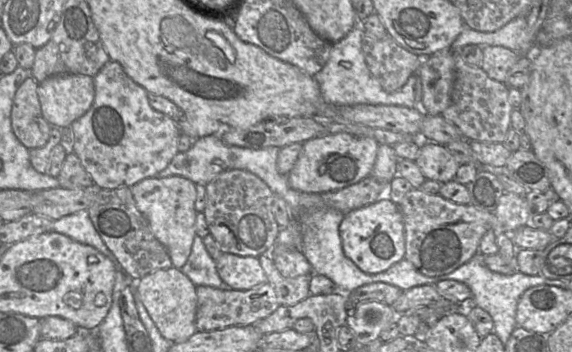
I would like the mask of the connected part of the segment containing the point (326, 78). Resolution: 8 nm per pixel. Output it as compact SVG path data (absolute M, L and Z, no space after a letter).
M359 22L341 40L333 43L329 58L324 67L313 77L319 84L324 101L335 105L384 104L416 107L416 75L412 74L407 82L395 92L385 91L371 74L362 50L362 38L366 34Z

